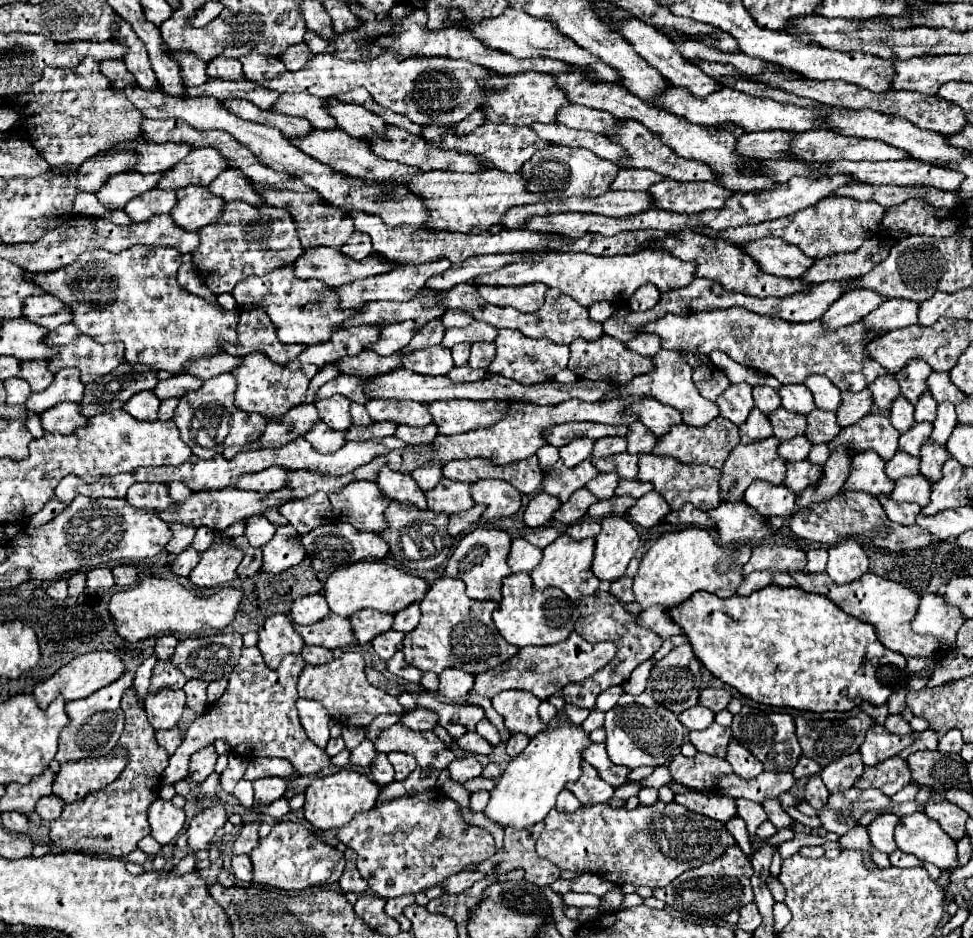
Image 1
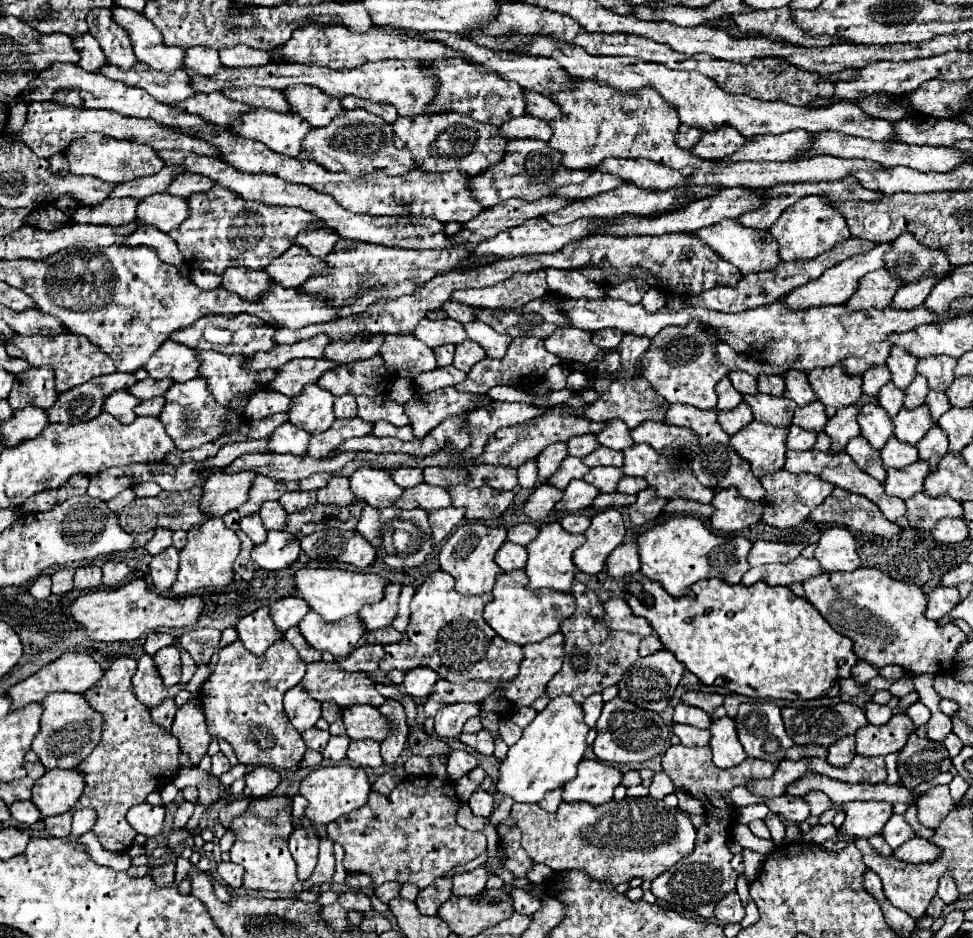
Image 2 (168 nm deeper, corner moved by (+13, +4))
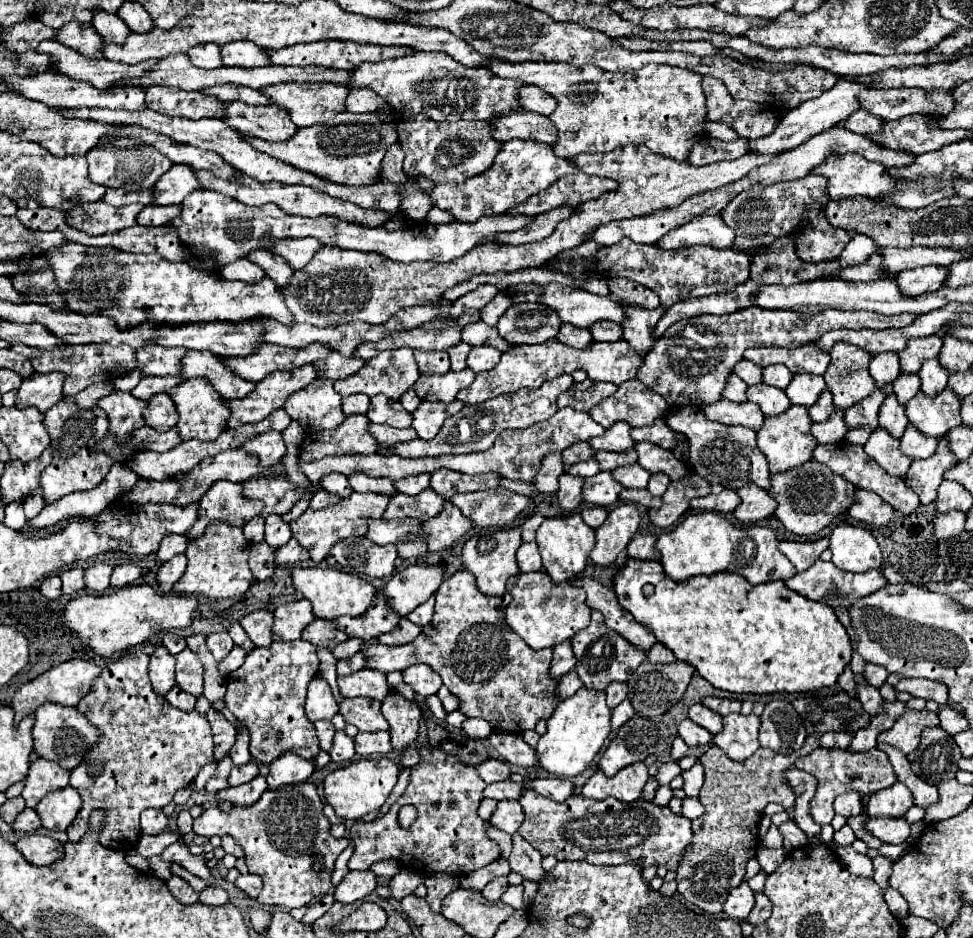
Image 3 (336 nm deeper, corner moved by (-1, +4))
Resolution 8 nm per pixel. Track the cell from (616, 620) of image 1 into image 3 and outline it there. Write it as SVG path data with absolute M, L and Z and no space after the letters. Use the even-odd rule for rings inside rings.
M592 611L590 627L586 627L584 631L574 635L572 651L578 659L576 671L578 671L580 679L584 681L586 687L596 689L596 691L604 691L606 685L612 683L612 681L626 681L630 677L630 673L646 659L644 651L638 651L622 635L614 633L612 629L606 629L604 619L598 611Z

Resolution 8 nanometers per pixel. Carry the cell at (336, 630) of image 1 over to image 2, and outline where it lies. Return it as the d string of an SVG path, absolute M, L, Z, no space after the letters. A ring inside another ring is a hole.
M314 611L300 621L298 629L312 647L330 651L334 657L348 657L358 647L360 637L366 633L356 615L340 619L338 623L328 623Z

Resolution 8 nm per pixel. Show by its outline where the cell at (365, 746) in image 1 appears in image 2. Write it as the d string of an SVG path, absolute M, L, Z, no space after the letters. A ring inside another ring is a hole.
M346 735L340 737L330 737L326 749L322 751L324 759L332 759L332 761L344 761L346 759L346 751L348 751L348 743L350 739Z

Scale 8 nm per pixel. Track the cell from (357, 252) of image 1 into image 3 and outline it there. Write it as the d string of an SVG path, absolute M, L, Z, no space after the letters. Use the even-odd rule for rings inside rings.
M282 239L282 243L274 243L274 249L270 249L274 255L286 259L286 263L290 263L290 267L300 269L304 267L314 251L318 251L322 247L322 243L318 243L318 239Z

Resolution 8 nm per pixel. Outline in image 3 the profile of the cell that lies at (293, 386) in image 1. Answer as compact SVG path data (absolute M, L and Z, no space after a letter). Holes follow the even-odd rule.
M186 351L182 357L182 379L202 377L224 399L246 397L256 383L236 377L216 355L210 351Z

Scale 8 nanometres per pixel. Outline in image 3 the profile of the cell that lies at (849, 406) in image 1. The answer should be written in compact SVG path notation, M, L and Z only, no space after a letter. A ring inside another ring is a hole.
M836 343L830 349L830 367L824 375L836 409L848 409L874 391L874 379L868 373L870 355L860 347Z

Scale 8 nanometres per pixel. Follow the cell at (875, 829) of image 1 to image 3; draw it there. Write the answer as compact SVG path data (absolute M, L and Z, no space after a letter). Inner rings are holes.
M894 783L888 789L874 793L866 803L866 813L870 817L904 817L914 805L912 793L906 785Z

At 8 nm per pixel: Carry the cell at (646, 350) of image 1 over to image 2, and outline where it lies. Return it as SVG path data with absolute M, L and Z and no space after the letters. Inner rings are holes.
M610 329L610 331L596 331L592 335L592 341L602 347L602 349L616 349L620 345L620 339L624 337L622 331L616 331L616 329Z

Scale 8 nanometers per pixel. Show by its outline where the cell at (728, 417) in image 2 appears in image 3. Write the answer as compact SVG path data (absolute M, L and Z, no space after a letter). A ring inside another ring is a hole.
M722 397L722 399L718 399L718 403L706 405L702 409L702 413L710 421L718 421L724 425L744 425L754 431L758 431L764 423L764 415L760 411L760 407L750 401L748 403L732 403Z

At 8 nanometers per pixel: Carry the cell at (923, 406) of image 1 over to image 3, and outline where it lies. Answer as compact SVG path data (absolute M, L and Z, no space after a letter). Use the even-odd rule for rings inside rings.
M928 359L922 365L922 369L918 371L918 375L922 379L922 391L930 397L940 393L948 383L948 371L946 371L946 367L942 367L938 363L938 359Z

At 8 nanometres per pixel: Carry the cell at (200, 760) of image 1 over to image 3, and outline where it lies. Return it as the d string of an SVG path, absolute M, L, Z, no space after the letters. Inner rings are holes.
M204 695L198 697L196 711L210 721L212 735L214 735L214 745L216 745L214 747L214 759L218 761L224 755L228 755L230 747L234 745L234 741L236 741L236 727L218 709L214 709L212 703Z

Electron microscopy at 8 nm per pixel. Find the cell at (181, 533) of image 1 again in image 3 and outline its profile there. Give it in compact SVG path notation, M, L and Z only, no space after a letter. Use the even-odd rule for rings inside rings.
M166 535L160 543L160 549L158 549L158 559L160 561L170 561L174 555L178 553L184 553L186 551L186 545L188 545L188 539L184 535Z

